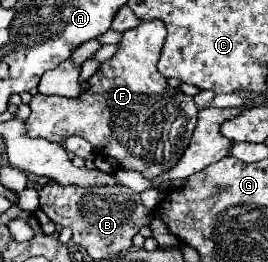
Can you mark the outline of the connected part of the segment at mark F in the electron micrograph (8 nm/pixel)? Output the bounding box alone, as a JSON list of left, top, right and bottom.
[26,21,198,179]

